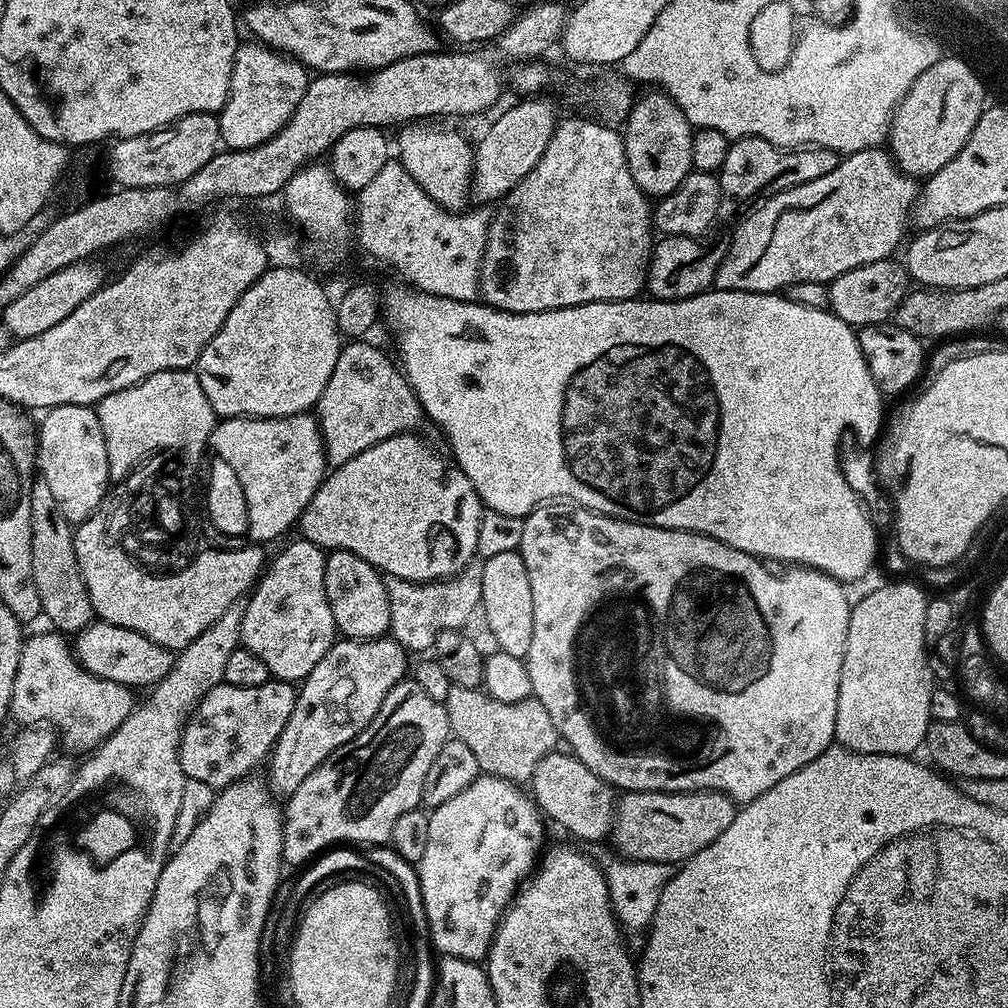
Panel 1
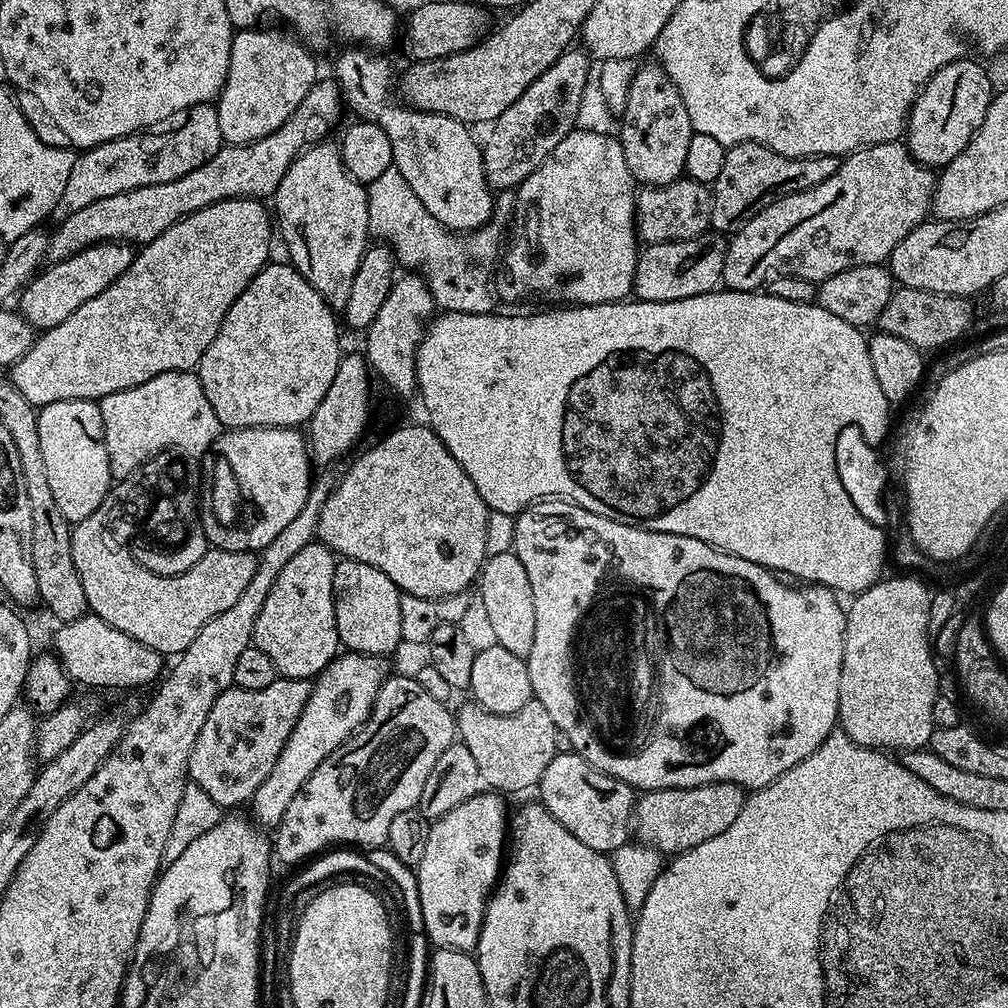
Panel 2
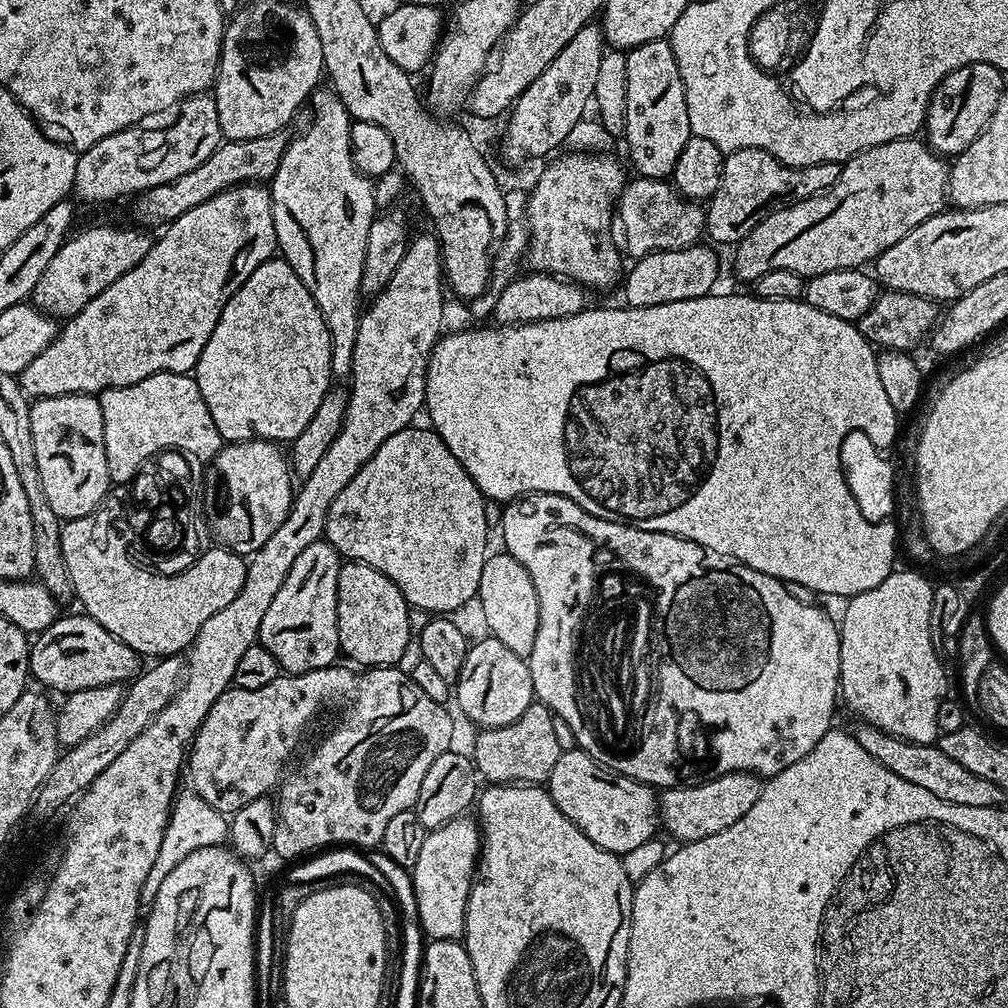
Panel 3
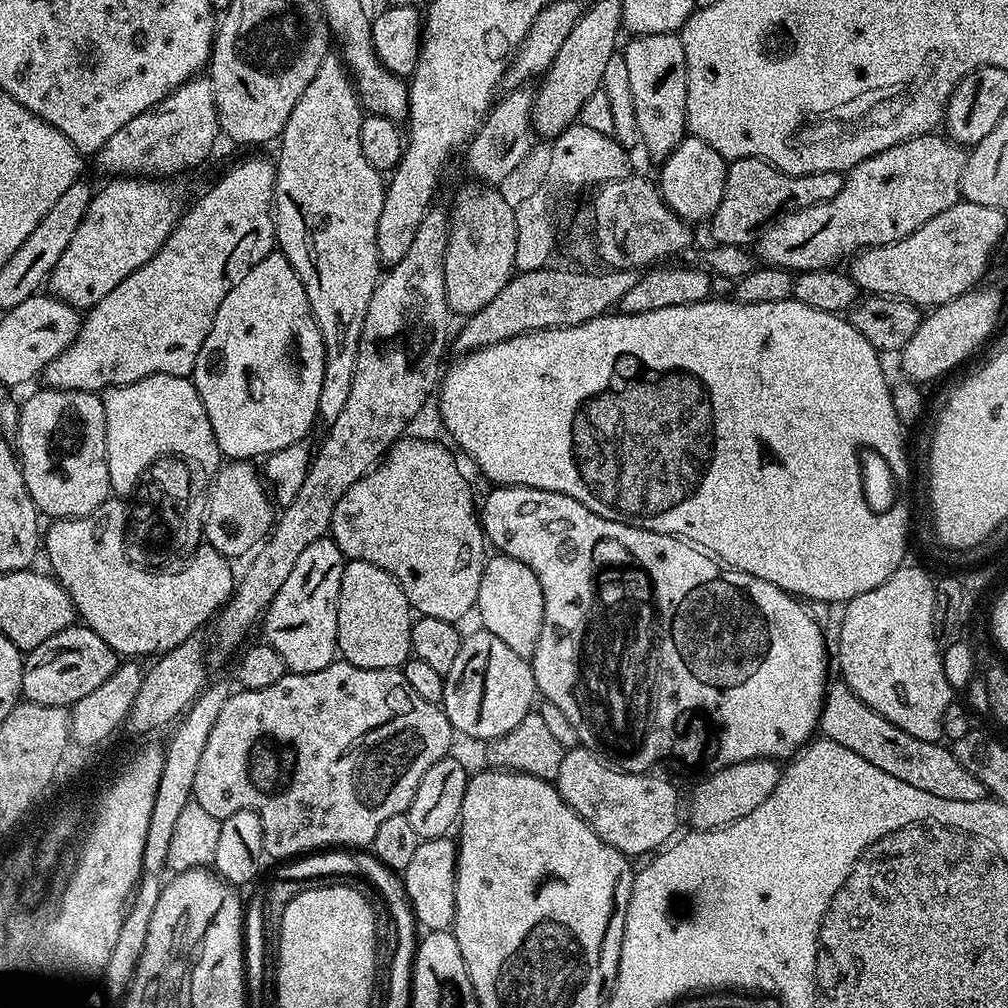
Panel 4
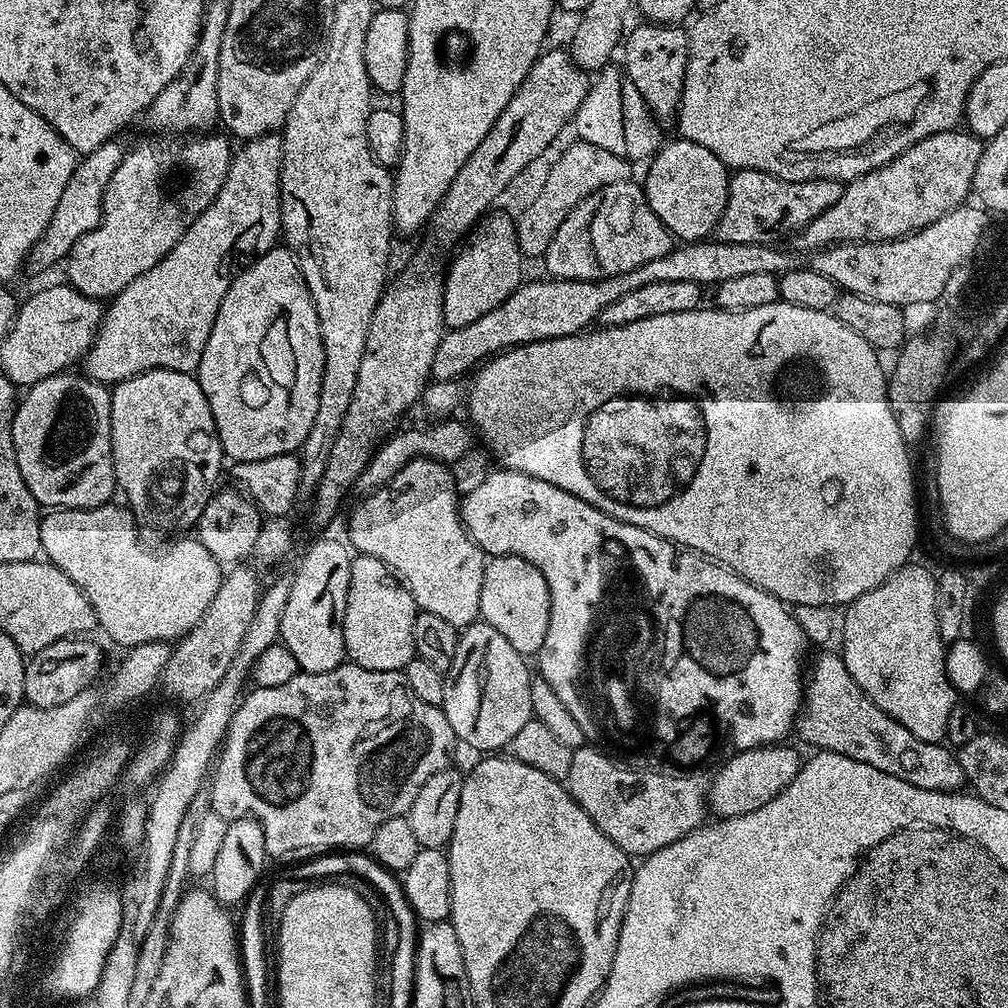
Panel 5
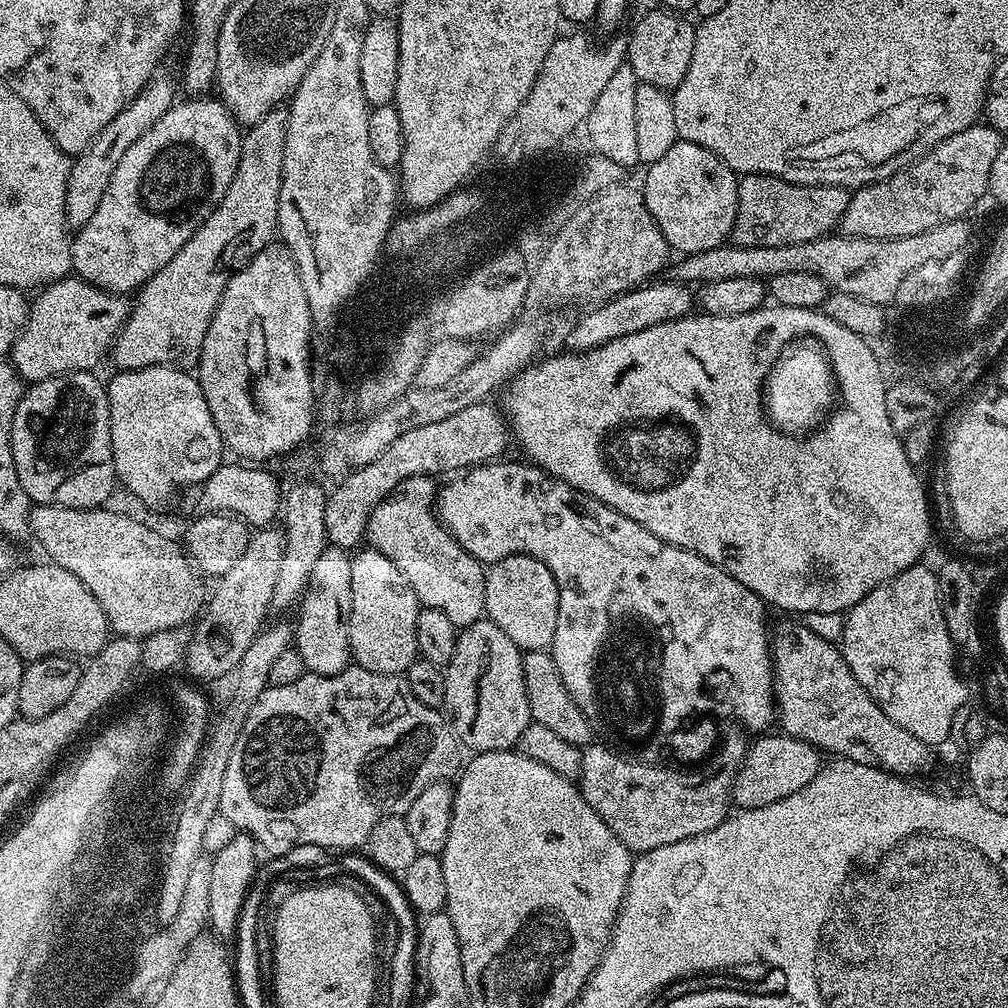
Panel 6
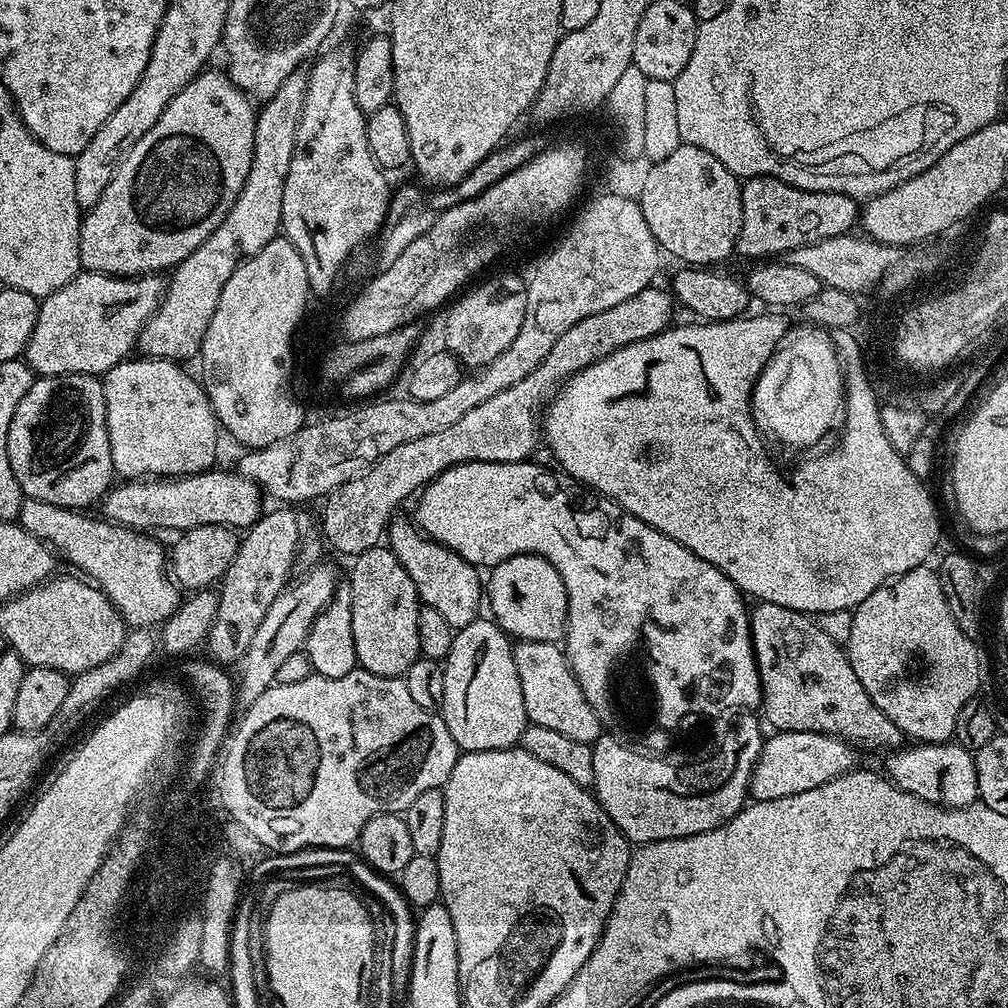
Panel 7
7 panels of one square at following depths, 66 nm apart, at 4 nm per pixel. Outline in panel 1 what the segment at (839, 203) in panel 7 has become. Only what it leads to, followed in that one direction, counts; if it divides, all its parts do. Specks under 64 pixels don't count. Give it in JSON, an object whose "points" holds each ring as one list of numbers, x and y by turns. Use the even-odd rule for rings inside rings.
{"points":[[743,136,741,140,733,140,728,145,726,162,722,162,718,173,720,178,720,205,718,217,721,221,732,220,739,222,752,211,753,208,769,200,787,188,798,186,802,182,814,182,814,178,822,178,822,174,830,174,834,166,838,166,842,159,841,153,825,148,805,146,802,148,779,148,757,136]]}

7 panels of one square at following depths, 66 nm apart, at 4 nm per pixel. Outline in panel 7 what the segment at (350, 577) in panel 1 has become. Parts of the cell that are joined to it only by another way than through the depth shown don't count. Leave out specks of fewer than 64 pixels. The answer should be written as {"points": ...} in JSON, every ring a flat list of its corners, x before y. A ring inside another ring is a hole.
{"points":[[375,546,351,562,352,633,356,663,370,674,403,677,415,660,421,659,418,646,418,614,422,607,410,574,398,562,392,549]]}

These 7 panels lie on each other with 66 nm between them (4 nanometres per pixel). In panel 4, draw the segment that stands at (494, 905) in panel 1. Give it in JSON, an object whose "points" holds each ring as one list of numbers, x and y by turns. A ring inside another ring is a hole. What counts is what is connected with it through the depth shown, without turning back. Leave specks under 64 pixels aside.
{"points":[[455,839,421,840,414,859,402,874,403,895,412,905,416,923,421,929,442,932,451,929,456,920,456,850]]}

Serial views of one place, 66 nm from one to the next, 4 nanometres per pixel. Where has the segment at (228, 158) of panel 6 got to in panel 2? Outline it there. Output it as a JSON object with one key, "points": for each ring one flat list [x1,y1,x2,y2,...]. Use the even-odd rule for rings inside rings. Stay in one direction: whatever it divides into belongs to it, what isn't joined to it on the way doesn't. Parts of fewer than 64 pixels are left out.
{"points":[[109,242,90,246,68,260,49,263,43,271,33,276,24,291,19,293,20,315,36,330,53,328,58,326,58,322,66,322,66,318,70,318,70,314,74,314,78,306,90,302,90,298,98,298,98,294,102,294,106,286,117,280,130,266,133,255,133,245,127,242]]}

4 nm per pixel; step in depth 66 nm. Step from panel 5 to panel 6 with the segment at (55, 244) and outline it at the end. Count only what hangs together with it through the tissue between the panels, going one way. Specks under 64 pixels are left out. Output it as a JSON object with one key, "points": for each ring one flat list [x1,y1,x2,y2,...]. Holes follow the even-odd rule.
{"points":[[160,79,149,80,146,87,121,112,110,118,110,122,92,139,86,151,72,160,66,186,66,218,69,229,78,230,90,222,90,218,94,218,94,210,98,210,102,194,106,194,106,186,110,186,110,178,118,162,122,162,122,154,126,154,126,150,130,150,130,146,138,142,138,138,142,138,142,134,146,134,146,130,150,130,150,126,154,126,154,122,162,119,165,112,172,108,177,99,176,92,170,81]]}

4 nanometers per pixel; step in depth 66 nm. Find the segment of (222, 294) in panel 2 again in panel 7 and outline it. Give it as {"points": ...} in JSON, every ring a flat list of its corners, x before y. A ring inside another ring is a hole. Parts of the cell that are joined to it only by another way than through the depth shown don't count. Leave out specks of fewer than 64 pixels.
{"points":[[304,70,295,72,290,74,290,78,286,78,286,82,282,82,282,86,278,86,278,90,270,99,263,101,256,116,254,158,250,166,250,174,238,194,234,206,226,214,226,218,218,226,218,230,214,230,214,234,210,234,210,238,206,238,206,242,202,242,202,246,198,246,198,250,194,250,194,254,190,254,182,263,171,269,166,280,164,297,160,299,156,313,149,318,146,326,140,332,138,348,139,351,144,351,141,353,145,357,173,362,185,362,184,360,190,359,191,356,193,359,199,353,206,334,206,326,210,326,210,318,218,306,222,286,226,286,230,274,234,274,234,270,245,258,262,250,262,246,266,246,271,240,277,239,282,228,280,222,282,190,286,182,286,174,290,170,290,158,294,154,294,138,302,114,302,102,306,98,307,85,308,72]]}

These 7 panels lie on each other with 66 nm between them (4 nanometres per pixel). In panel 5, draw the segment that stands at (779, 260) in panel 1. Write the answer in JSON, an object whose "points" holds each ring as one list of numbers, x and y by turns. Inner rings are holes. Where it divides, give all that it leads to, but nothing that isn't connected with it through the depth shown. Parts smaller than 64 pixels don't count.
{"points":[[967,130,939,132,930,138,922,138,917,144,911,144,898,158,881,168,870,170,865,176,845,183,842,198,830,206,814,222,807,224,802,230,804,244,808,250,819,250,833,244,851,244,853,242,879,242,882,240,898,240,901,236,911,236,918,229,938,222,950,210,961,207,964,200,972,192,974,170,978,170,978,162,984,153,985,141,972,135]]}

